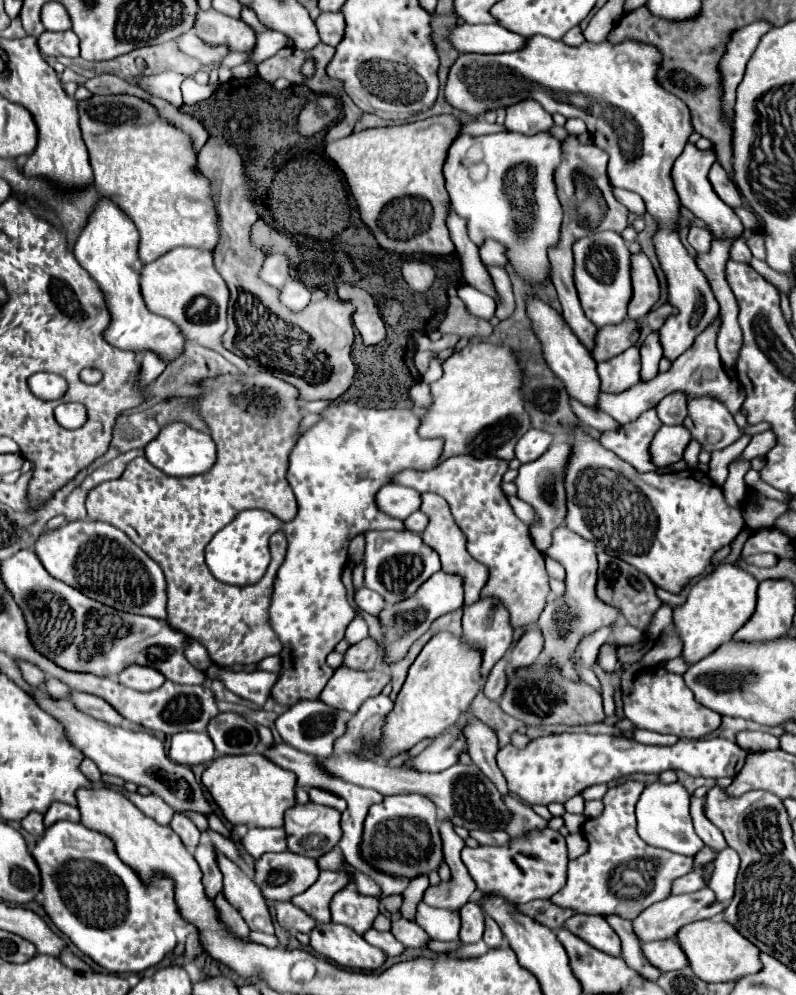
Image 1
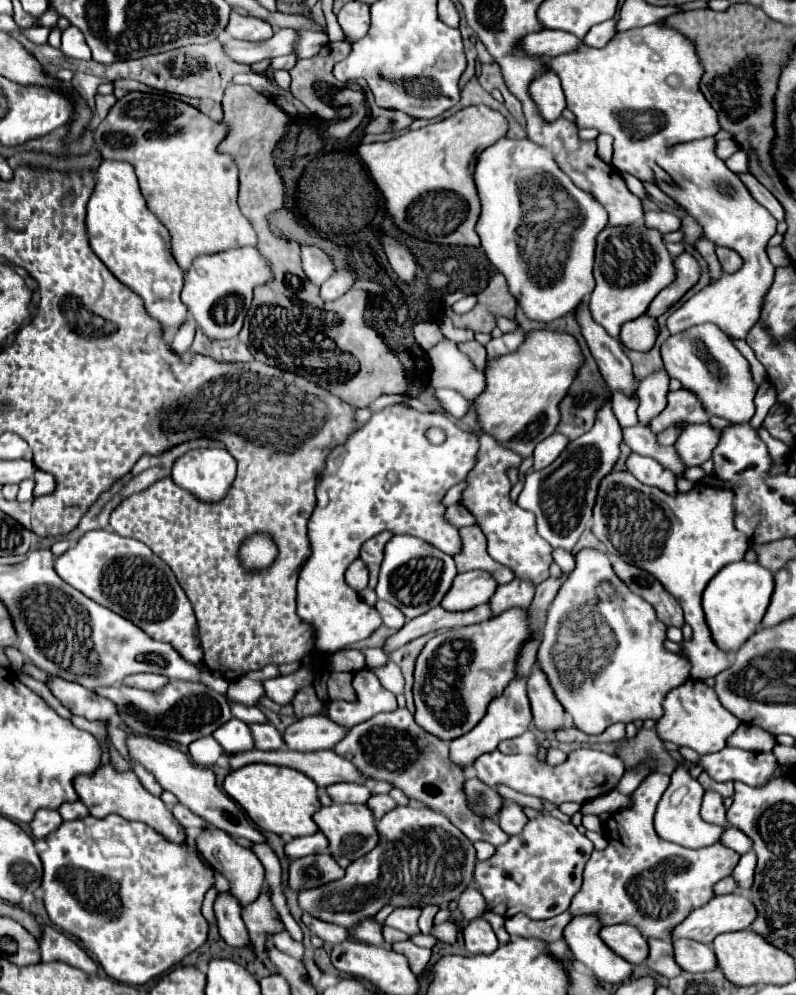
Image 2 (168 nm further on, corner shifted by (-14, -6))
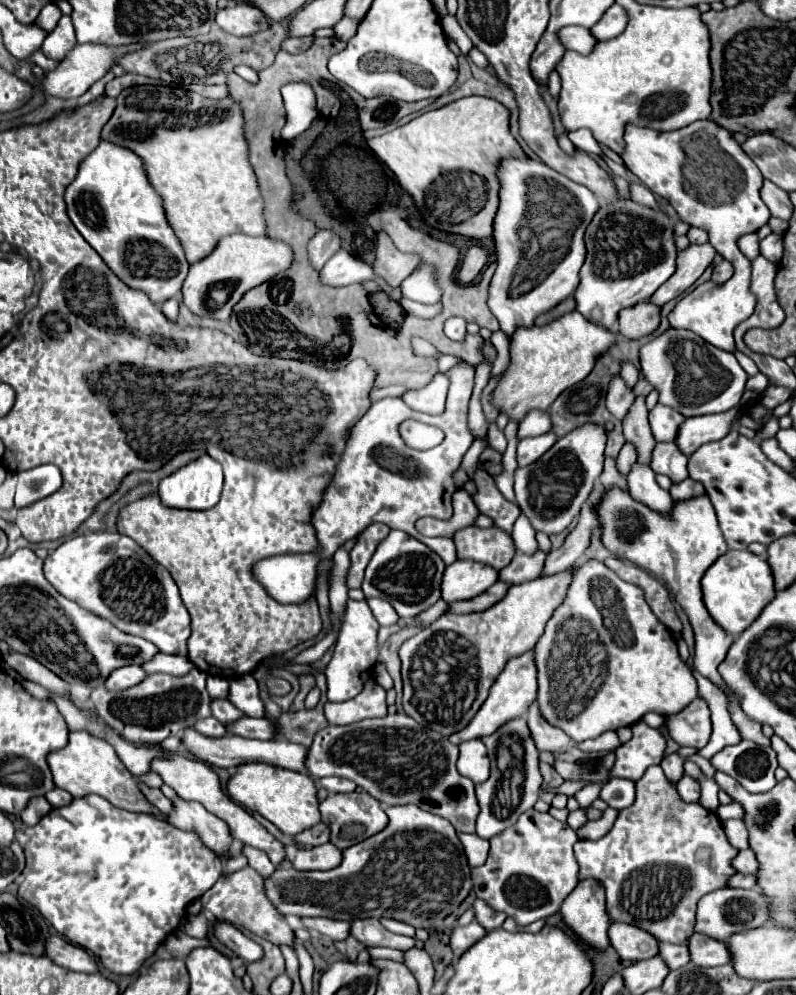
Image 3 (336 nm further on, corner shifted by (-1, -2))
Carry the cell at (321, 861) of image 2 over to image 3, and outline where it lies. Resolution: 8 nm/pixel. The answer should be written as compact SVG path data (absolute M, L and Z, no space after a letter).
M321 844L313 848L299 850L293 858L293 868L297 870L331 870L341 864L341 852L331 844Z

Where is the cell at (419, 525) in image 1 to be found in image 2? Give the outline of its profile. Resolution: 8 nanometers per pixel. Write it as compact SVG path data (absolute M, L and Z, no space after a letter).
M454 504L450 508L446 508L446 520L452 524L452 526L472 526L474 524L474 516L460 504Z

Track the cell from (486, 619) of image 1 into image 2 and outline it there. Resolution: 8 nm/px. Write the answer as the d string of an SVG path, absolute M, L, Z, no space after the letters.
M514 578L510 584L496 588L494 596L488 600L488 606L490 606L492 618L496 618L498 614L502 614L504 610L514 608L514 606L526 610L528 604L532 602L532 598L534 598L534 586L530 582Z

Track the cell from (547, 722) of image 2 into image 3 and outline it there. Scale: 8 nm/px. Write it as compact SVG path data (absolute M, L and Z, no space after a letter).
M533 702L529 706L527 722L529 722L529 730L531 730L531 736L535 740L537 750L541 750L541 752L547 750L547 752L555 754L555 752L567 752L575 746L575 742L563 730L559 730L543 720L543 716L539 714L537 702Z

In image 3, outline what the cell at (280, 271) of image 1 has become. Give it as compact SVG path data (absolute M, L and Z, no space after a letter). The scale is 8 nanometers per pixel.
M319 230L309 242L309 258L315 270L321 270L323 264L341 250L341 236L333 230Z

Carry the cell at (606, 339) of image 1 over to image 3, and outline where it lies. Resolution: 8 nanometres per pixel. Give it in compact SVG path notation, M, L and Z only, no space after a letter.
M639 302L619 314L619 334L631 340L649 336L657 330L661 322L661 308L653 302Z

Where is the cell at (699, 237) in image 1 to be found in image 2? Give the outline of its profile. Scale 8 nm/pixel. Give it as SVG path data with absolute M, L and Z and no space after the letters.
M716 246L716 256L718 256L724 272L728 272L728 274L736 272L742 266L742 258L734 250L730 250L728 246L726 248L724 246Z

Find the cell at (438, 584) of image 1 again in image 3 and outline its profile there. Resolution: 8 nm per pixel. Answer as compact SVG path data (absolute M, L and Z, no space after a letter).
M457 560L447 566L443 576L443 600L459 602L475 598L499 580L499 570L473 560Z

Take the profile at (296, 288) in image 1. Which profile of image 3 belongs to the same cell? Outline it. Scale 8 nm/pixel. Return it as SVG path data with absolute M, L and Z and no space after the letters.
M339 250L321 270L321 282L327 286L349 286L371 278L371 266L347 250Z

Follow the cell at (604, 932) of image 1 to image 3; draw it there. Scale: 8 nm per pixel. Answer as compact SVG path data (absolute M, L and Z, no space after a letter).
M613 922L609 928L609 938L611 938L611 946L619 952L621 960L637 962L657 956L657 944L659 944L657 938L653 938L653 934L637 926Z

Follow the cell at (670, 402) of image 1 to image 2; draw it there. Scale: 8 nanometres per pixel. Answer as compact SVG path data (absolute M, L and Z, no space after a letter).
M670 426L670 430L664 430L664 432L660 432L658 434L658 442L660 444L674 444L676 442L676 438L678 438L678 434L682 432L682 428L684 426Z

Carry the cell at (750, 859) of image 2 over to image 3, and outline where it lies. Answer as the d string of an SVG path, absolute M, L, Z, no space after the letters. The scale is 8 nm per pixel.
M741 850L737 858L733 860L733 868L743 874L755 874L757 872L757 858L753 850Z

